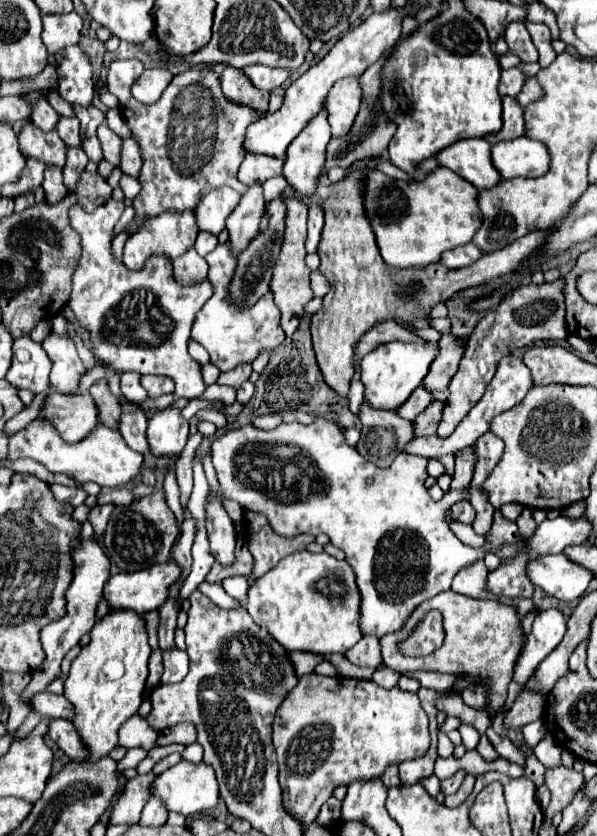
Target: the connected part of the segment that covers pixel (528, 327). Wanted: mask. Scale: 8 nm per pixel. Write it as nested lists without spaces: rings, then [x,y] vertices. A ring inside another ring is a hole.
[[[556,280],[552,284],[526,284],[516,288],[502,300],[494,310],[486,312],[486,316],[478,322],[474,332],[468,338],[466,352],[460,360],[460,370],[454,374],[450,386],[448,386],[448,398],[446,398],[446,410],[442,412],[440,426],[436,434],[440,438],[446,438],[448,434],[454,432],[458,426],[458,420],[470,412],[470,408],[484,396],[486,386],[494,378],[494,372],[498,368],[498,362],[504,356],[510,356],[512,350],[524,348],[534,344],[536,340],[560,340],[568,338],[566,330],[566,304],[564,304],[564,280]]]

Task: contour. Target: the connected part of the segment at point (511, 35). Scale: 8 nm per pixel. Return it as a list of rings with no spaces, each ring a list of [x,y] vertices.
[[[510,22],[504,32],[506,44],[512,54],[516,54],[522,62],[538,62],[538,50],[532,44],[532,38],[526,30],[524,22]]]

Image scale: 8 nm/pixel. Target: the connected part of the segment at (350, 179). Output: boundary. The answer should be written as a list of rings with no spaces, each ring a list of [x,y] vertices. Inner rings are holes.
[[[366,158],[354,162],[350,174],[338,184],[326,186],[326,182],[318,184],[318,192],[314,196],[306,196],[304,204],[318,204],[326,214],[326,224],[322,230],[322,240],[318,246],[320,254],[320,270],[330,282],[330,292],[324,296],[324,306],[310,320],[312,342],[318,358],[318,366],[326,378],[326,384],[338,394],[348,392],[350,380],[354,376],[354,346],[360,336],[372,328],[376,322],[386,318],[404,318],[410,322],[410,314],[430,314],[430,308],[438,302],[446,302],[458,290],[484,284],[502,274],[514,272],[522,260],[528,260],[536,252],[536,248],[546,240],[550,230],[530,232],[522,240],[508,244],[498,252],[490,252],[472,266],[448,270],[444,264],[432,264],[424,270],[400,270],[390,268],[380,258],[374,230],[366,220],[366,208],[362,204],[362,184],[366,182],[366,172],[376,166],[378,158]]]

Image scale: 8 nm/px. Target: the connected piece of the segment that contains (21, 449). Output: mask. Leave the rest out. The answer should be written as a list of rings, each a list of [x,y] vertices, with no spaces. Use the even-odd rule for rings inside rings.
[[[42,418],[32,420],[24,430],[16,432],[10,438],[8,444],[8,456],[10,460],[18,458],[34,458],[42,462],[50,472],[62,472],[68,478],[76,480],[78,484],[84,482],[96,482],[98,486],[108,486],[108,488],[118,488],[126,486],[128,482],[134,482],[134,478],[140,474],[144,456],[124,442],[124,438],[116,432],[100,424],[88,438],[84,438],[78,444],[68,444],[58,436],[58,430]]]

